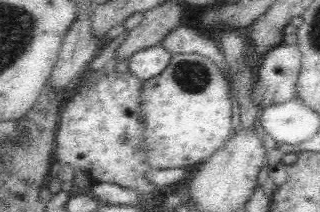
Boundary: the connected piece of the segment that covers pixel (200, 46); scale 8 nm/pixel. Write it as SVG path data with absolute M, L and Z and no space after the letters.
M177 25L177 28L172 28L159 43L165 50L173 54L197 53L206 56L215 62L221 72L227 76L224 54L219 46L195 27Z

